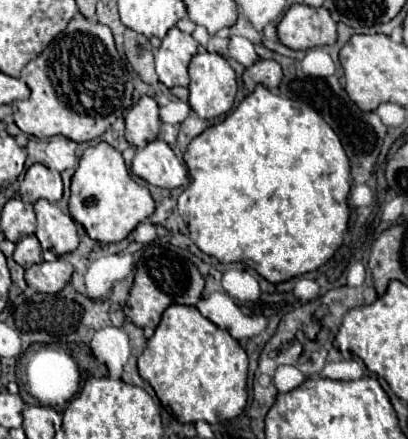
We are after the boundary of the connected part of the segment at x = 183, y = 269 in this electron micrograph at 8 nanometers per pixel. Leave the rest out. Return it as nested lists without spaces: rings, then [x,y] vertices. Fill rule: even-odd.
[[[149,244],[143,248],[143,256],[137,262],[137,274],[133,280],[133,288],[131,294],[123,306],[125,316],[139,328],[157,328],[161,314],[165,312],[167,306],[171,304],[187,304],[187,306],[195,306],[197,300],[201,298],[203,292],[203,276],[199,274],[199,270],[195,268],[195,264],[179,254],[175,254],[173,250],[165,248],[165,246],[155,246]]]

